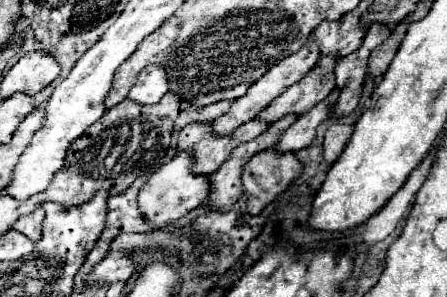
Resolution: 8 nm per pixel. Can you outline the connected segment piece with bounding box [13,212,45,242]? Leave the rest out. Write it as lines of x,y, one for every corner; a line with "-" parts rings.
31,212
27,214
25,218
19,218
13,228
23,232
27,238
31,238
33,242
37,242
41,238
41,222
43,222
45,214
37,214
37,212

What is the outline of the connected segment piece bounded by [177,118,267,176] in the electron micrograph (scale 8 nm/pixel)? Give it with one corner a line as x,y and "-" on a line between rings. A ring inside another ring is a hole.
249,120
243,124
239,130
235,130
231,136
215,136
211,132
211,124
189,124
179,132
179,142
177,150
179,152
189,152
193,156
193,174
213,174
219,170
227,158
231,158
231,150
235,146
249,142
251,138
257,138
263,130
267,130
265,122

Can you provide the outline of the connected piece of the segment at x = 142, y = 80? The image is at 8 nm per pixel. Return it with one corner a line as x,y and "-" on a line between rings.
147,66
141,70
135,86
131,88
129,96
135,102
141,104
155,104
159,102
165,94
169,92
169,82
167,82
167,70
165,66

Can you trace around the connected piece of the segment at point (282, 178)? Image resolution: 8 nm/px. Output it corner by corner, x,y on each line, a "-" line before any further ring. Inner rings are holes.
265,150
255,154
243,172
247,212
253,216
261,214
267,204
271,204
295,178
301,176
301,170
303,164
293,152
277,154
275,150

